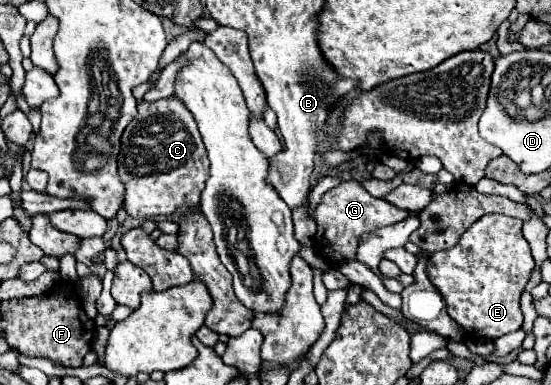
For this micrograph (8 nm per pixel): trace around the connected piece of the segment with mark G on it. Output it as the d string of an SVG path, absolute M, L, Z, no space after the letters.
M355 179L343 181L323 195L323 199L315 211L317 233L313 237L313 249L333 263L339 263L341 259L353 259L359 237L363 233L371 233L379 227L399 223L399 221L407 219L407 215L409 215L407 211L387 203L385 199L371 197Z

